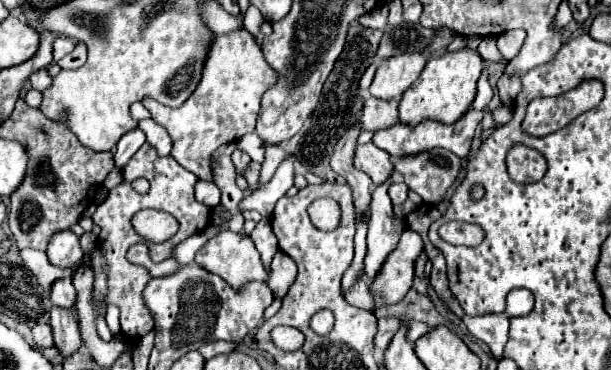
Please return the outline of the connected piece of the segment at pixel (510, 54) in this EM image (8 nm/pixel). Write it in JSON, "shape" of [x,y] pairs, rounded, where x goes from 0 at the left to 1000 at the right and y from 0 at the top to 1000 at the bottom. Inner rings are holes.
{"shape":[[[840,78],[840,84],[830,84],[830,89],[820,89],[817,105],[813,105],[813,132],[820,138],[820,149],[827,159],[840,159],[849,132],[856,127],[856,111],[859,111],[859,84],[856,78]]]}

